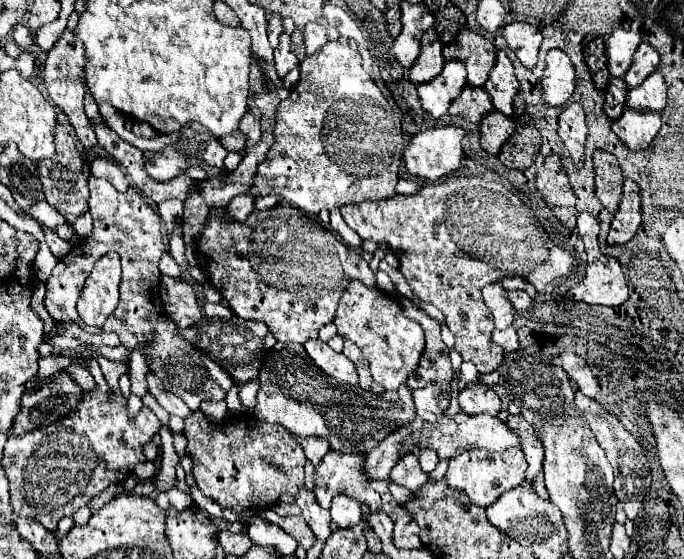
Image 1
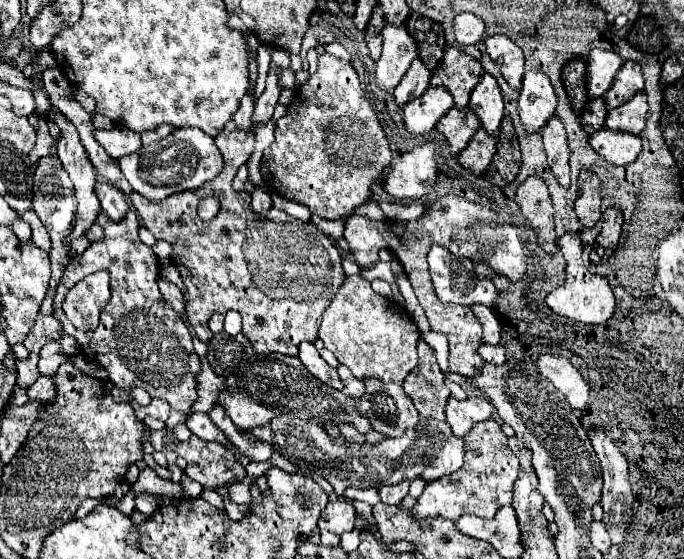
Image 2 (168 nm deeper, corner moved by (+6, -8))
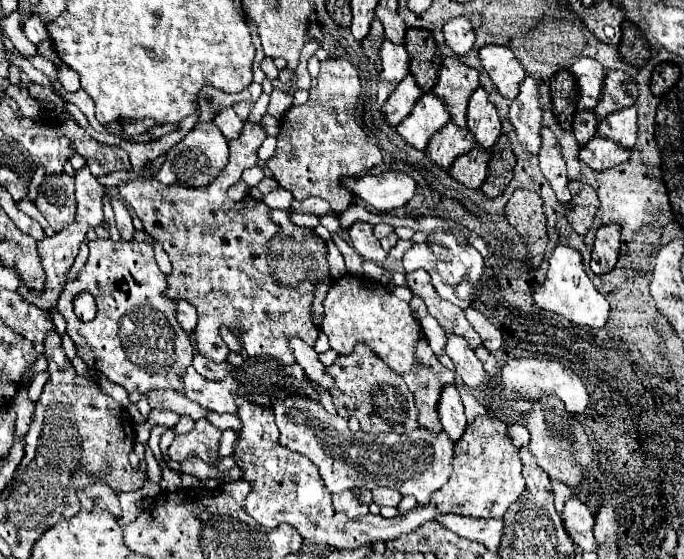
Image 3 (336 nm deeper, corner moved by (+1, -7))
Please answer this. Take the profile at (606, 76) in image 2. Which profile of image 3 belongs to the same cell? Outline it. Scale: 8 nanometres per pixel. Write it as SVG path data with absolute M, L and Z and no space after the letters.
M583 57L573 67L571 73L575 77L577 85L577 111L591 111L595 109L595 103L599 103L599 95L603 89L605 71L599 61Z

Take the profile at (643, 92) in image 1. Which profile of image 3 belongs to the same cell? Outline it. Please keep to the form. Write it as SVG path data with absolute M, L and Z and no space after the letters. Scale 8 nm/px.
M627 107L623 111L615 111L607 119L599 121L597 135L615 141L623 149L633 149L637 139L637 109Z

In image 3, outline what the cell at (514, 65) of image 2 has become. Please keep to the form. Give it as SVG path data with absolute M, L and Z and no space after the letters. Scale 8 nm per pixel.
M485 45L479 51L479 59L495 89L505 99L515 99L519 93L519 83L525 79L525 71L513 51L501 45Z

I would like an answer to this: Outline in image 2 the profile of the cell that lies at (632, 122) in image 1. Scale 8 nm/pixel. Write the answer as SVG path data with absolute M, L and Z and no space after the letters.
M602 128L592 134L590 138L592 148L610 160L612 164L626 166L638 158L642 152L642 138L630 132L614 132L608 128Z

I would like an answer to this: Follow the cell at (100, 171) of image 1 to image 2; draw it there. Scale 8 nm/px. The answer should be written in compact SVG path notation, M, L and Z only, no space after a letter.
M96 182L96 194L102 204L102 210L110 216L110 220L122 220L122 214L126 214L130 208L124 198L124 192L112 184Z

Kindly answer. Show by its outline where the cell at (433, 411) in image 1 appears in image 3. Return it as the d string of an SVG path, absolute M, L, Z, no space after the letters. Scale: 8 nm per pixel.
M357 343L349 355L339 355L333 365L325 367L335 385L329 389L335 411L341 417L355 415L365 433L409 433L419 427L413 395L407 389L403 377L383 363L383 359L371 351L365 343Z

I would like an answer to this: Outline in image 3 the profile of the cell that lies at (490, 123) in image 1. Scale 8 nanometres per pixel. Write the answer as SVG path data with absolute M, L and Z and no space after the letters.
M473 147L467 155L461 155L459 159L455 159L455 163L449 169L449 177L453 177L457 183L469 189L479 189L487 175L489 157L491 157L489 153L483 153L479 151L479 147Z

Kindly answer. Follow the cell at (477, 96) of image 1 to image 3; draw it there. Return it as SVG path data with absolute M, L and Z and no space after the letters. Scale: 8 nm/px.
M447 123L447 127L443 127L443 131L437 131L431 137L431 143L427 145L425 155L441 169L449 169L451 163L459 155L465 155L471 149L473 149L471 133L467 129L461 129L461 127Z

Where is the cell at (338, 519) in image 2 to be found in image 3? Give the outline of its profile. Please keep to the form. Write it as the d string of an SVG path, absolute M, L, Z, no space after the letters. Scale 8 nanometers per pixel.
M343 491L343 493L333 495L333 507L335 507L337 511L347 513L347 517L351 517L351 519L357 519L357 517L363 517L363 515L369 513L369 509L367 509L365 505L361 505L361 503L353 497L351 491Z

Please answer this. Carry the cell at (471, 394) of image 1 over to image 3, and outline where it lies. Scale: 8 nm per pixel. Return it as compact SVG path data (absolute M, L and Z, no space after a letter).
M453 383L443 387L441 399L437 403L437 413L439 413L439 423L441 423L443 431L449 435L449 439L453 443L459 441L467 427L467 419L463 413L463 403L461 403L459 391Z

